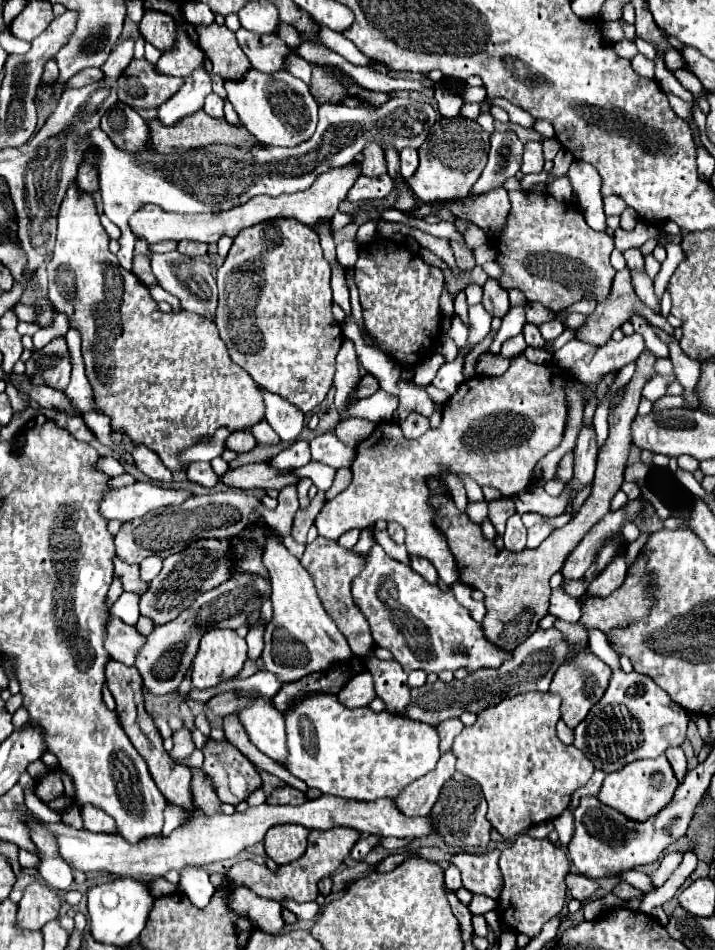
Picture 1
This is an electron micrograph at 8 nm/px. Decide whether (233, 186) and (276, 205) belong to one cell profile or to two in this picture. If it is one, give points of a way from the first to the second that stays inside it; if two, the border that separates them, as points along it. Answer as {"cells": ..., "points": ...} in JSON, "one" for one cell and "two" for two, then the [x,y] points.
{"cells":"two","points":[[204,213],[229,210],[234,208],[234,206],[240,206],[240,204],[249,202],[254,196],[279,196],[280,194],[299,192],[311,186]]}

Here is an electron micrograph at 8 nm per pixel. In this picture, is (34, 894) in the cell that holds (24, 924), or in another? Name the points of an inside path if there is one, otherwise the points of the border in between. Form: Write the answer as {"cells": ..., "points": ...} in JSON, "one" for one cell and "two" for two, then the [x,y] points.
{"cells":"one","points":[[33,910]]}

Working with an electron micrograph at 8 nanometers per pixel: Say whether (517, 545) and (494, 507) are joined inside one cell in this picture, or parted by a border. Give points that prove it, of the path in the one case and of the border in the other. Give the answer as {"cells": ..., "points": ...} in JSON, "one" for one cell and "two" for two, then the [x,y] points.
{"cells":"two","points":[[502,537],[505,532],[505,525],[508,521],[508,518],[510,518],[510,516],[513,516],[515,513],[519,511]]}

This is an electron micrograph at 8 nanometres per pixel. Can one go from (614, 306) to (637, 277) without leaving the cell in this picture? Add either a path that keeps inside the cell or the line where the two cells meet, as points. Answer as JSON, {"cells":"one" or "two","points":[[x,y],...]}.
{"cells":"two","points":[[631,271],[632,284],[640,300],[656,314],[661,315]]}

